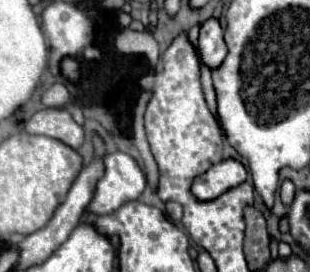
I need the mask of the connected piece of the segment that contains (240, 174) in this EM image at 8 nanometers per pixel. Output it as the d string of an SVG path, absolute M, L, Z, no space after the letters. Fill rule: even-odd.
M228 158L214 164L202 176L198 176L192 182L192 194L200 200L212 200L222 192L242 184L244 180L246 180L246 168L238 160Z

